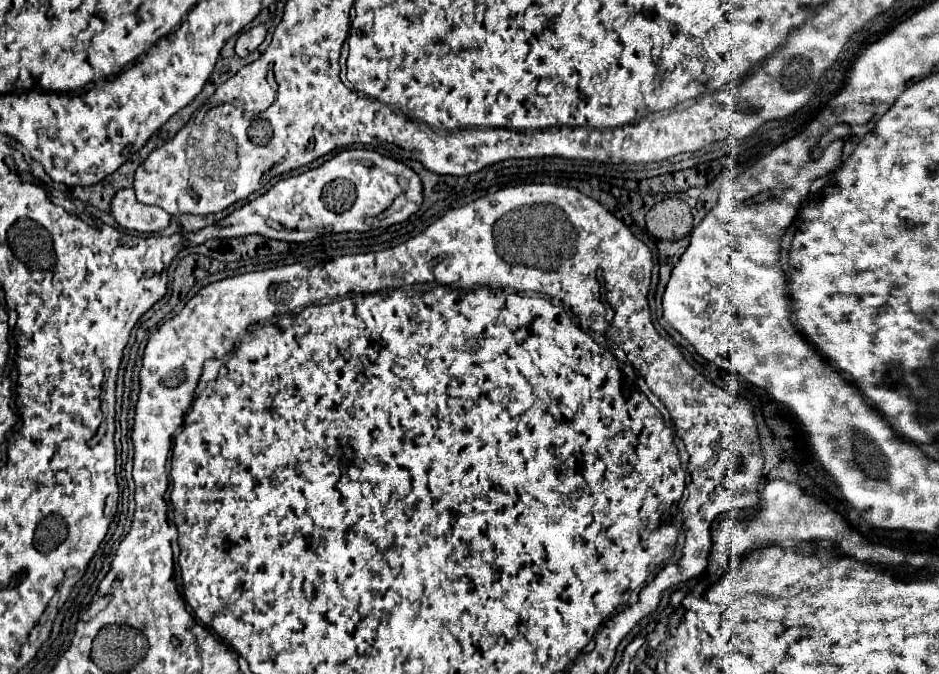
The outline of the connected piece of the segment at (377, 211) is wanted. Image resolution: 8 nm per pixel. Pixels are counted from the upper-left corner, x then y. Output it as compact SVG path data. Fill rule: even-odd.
M349 149L325 161L321 167L309 169L297 177L281 179L267 193L221 219L217 227L219 237L243 237L259 233L269 239L301 243L321 237L329 231L343 233L391 227L409 219L415 211L419 211L421 203L423 185L411 167L369 149ZM408 181L409 189L403 191L401 186L406 189ZM403 193L407 195L407 200Z

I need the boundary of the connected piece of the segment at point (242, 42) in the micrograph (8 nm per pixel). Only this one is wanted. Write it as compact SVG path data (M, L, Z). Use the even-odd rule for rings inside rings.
M255 25L255 27L247 29L247 31L243 31L243 33L239 35L239 39L237 39L235 53L237 53L239 57L247 57L251 51L255 51L255 49L263 43L265 35L267 35L265 25Z

